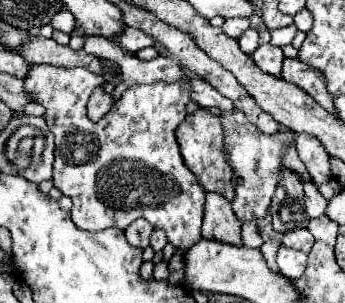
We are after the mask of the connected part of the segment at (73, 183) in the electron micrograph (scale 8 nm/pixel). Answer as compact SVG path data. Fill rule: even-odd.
M30 66L28 70L28 76L26 76L26 84L24 84L24 90L26 94L30 96L32 102L40 104L46 108L44 112L44 120L50 128L50 132L54 134L54 144L56 144L56 150L54 150L54 186L72 200L72 222L76 224L78 230L86 230L86 232L98 232L98 230L104 230L104 228L128 228L128 224L132 224L134 220L138 218L146 218L154 228L162 228L170 240L170 244L174 244L176 248L184 250L184 248L190 248L190 244L194 244L194 240L200 240L200 224L202 224L202 208L204 208L204 188L196 182L196 178L192 176L192 172L186 168L184 160L182 160L182 154L180 154L180 148L178 148L178 142L176 142L176 128L178 124L186 118L186 104L190 102L190 96L186 96L186 88L178 88L178 84L150 84L150 86L144 86L140 84L138 88L128 88L122 98L118 100L118 104L114 104L114 110L110 110L102 120L98 122L92 122L88 116L86 116L86 102L90 98L90 88L88 84L90 82L90 70L86 68L58 68L58 66Z

